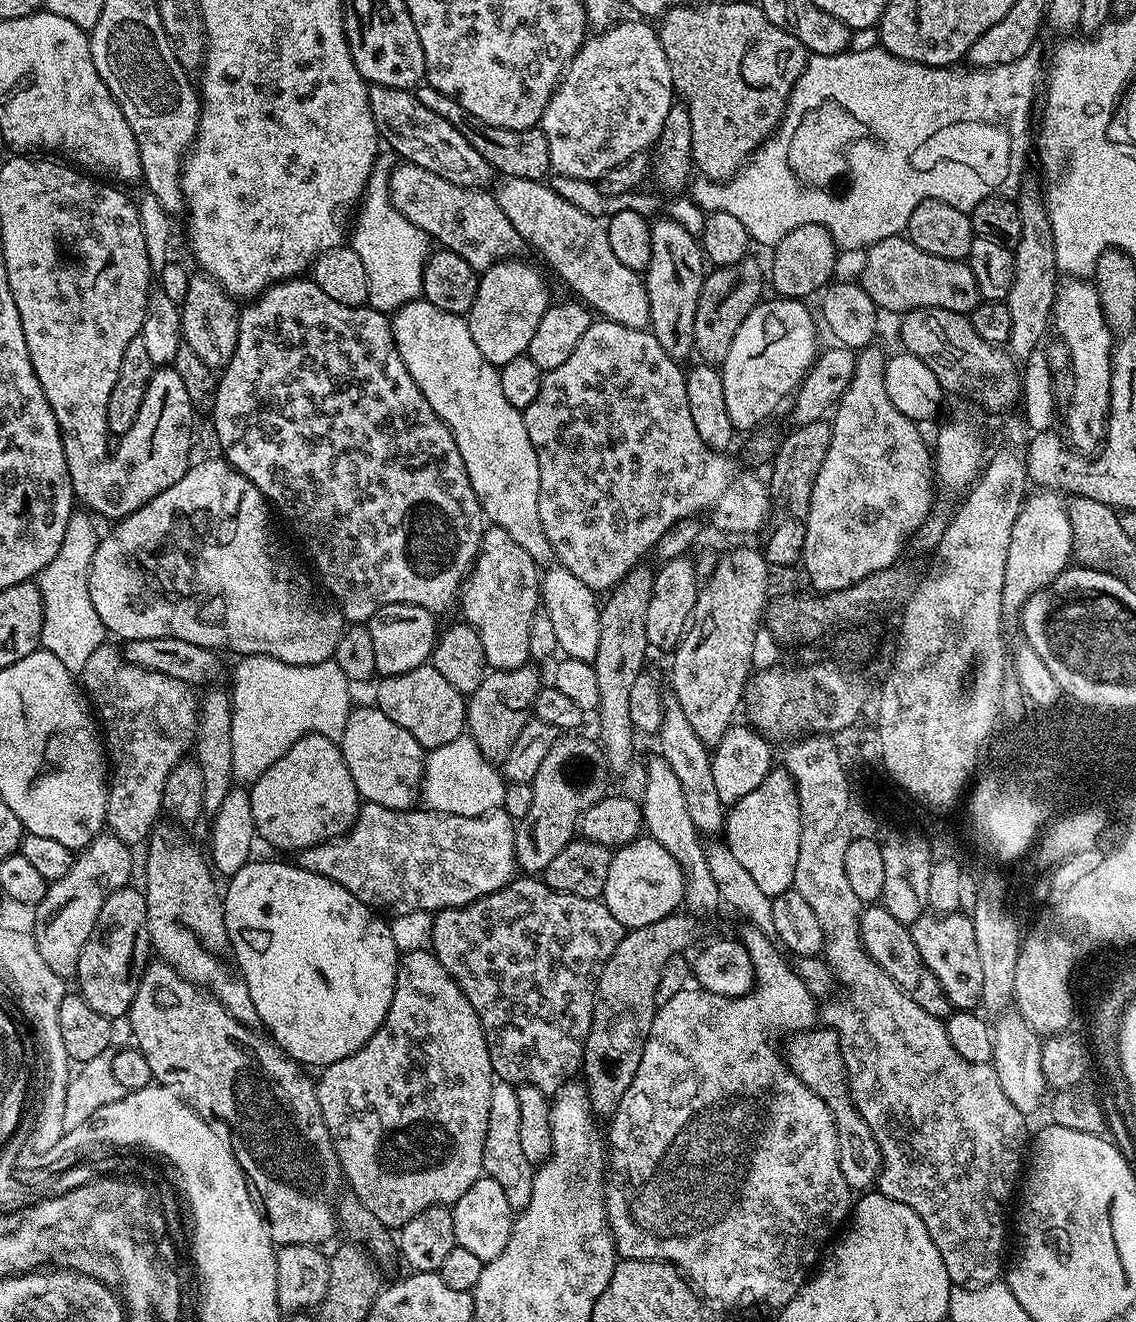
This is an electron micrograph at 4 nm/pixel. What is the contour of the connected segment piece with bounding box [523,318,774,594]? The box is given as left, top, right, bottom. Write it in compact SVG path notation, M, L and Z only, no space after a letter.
M603 318L593 319L592 325L586 330L586 334L582 334L582 338L578 341L578 346L574 346L574 351L571 352L570 358L566 358L566 362L562 362L562 366L558 366L554 370L543 373L540 389L538 390L538 398L534 398L534 402L530 402L530 406L523 409L524 421L526 422L526 434L530 434L530 442L534 446L534 454L538 454L538 478L540 485L538 486L538 518L542 518L542 530L546 530L546 538L550 538L550 546L552 547L552 555L562 566L566 566L566 570L570 570L570 574L574 574L574 578L579 578L580 581L586 582L586 586L590 586L593 592L597 594L607 593L609 590L616 587L616 584L633 568L641 563L640 558L651 553L655 549L658 538L662 538L662 534L666 534L666 530L670 530L670 526L674 526L674 522L679 520L691 520L699 517L699 512L712 512L712 524L716 528L721 528L724 532L756 532L760 527L767 525L770 520L770 513L773 511L774 504L768 501L770 497L770 488L763 480L760 481L752 471L747 467L739 468L734 461L724 452L716 452L710 446L706 446L706 442L702 442L701 436L698 435L698 430L694 426L694 418L690 414L690 398L686 398L686 382L684 381L686 372L677 361L674 361L666 354L666 350L662 350L662 346L658 346L658 338L654 338L651 330L642 328L631 328L630 326L622 326L613 320Z

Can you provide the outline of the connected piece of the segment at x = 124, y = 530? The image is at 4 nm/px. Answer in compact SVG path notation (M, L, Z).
M223 458L216 460L204 460L201 464L193 463L170 486L170 490L162 490L158 498L146 502L134 514L124 517L123 520L115 521L108 533L99 537L96 549L94 550L94 562L90 566L90 602L94 602L94 610L98 610L98 618L102 618L102 626L105 633L121 636L121 641L127 642L134 639L150 638L178 638L185 642L190 642L194 646L221 650L229 648L232 652L237 652L237 657L245 656L269 656L278 658L282 662L291 664L317 664L333 659L336 655L336 647L342 638L346 621L340 613L339 607L331 603L320 604L316 597L317 585L313 577L304 573L304 568L284 549L284 544L280 541L280 536L276 533L276 528L272 525L273 509L268 503L268 499L238 470L234 470Z

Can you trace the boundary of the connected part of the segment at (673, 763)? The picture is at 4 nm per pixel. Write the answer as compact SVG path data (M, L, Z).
M667 695L664 699L664 716L656 739L660 744L659 755L678 777L682 798L685 799L686 810L689 811L695 828L704 836L721 833L726 814L721 798L718 797L718 790L715 789L711 753L707 745L701 742L694 730L691 729L690 722L687 721L686 714L683 713L682 706L679 706L674 695Z

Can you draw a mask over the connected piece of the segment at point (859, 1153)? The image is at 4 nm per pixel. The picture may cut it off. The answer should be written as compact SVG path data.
M813 1026L806 1032L795 1033L789 1040L792 1041L783 1045L782 1055L790 1070L794 1070L794 1074L798 1074L798 1078L802 1078L802 1082L806 1082L806 1086L810 1086L810 1090L814 1090L822 1102L826 1102L836 1123L840 1139L842 1178L846 1178L846 1186L856 1194L875 1189L880 1179L880 1168L884 1165L882 1150L878 1150L874 1130L866 1126L866 1118L862 1118L858 1106L854 1106L838 1034L827 1026Z

